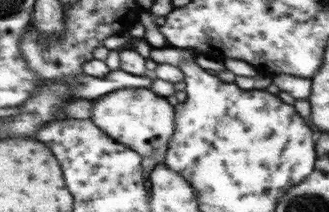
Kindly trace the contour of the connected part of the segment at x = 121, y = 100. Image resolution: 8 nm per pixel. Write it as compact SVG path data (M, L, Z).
M120 89L108 96L104 96L95 101L93 120L106 133L110 134L118 142L123 142L130 148L135 149L142 157L152 157L159 163L166 163L168 159L168 148L171 147L171 141L174 140L176 130L179 127L179 115L177 109L168 101L166 97L156 95L152 89Z

